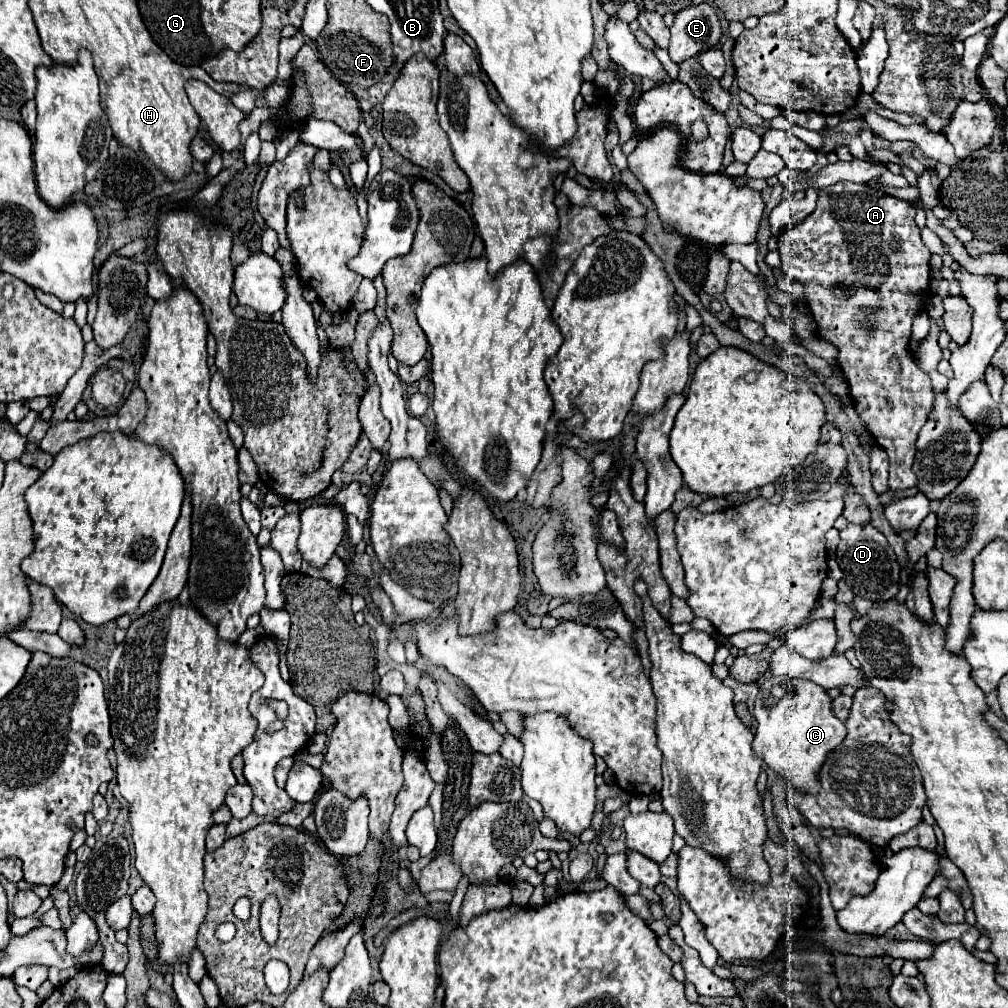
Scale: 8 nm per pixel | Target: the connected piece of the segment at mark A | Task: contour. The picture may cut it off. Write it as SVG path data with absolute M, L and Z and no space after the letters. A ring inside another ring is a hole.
M832 184L830 188L820 190L816 210L804 222L790 226L780 236L782 268L790 278L800 280L820 336L838 348L838 364L848 380L854 408L878 446L882 446L890 458L888 484L892 490L916 486L916 476L910 470L916 438L926 424L934 402L930 376L918 370L908 350L912 320L924 308L926 298L930 300L930 252L920 240L920 228L914 222L914 214L916 210L910 202L884 194L868 184ZM890 240L898 240L898 248L890 248ZM890 356L900 356L904 370L890 370Z

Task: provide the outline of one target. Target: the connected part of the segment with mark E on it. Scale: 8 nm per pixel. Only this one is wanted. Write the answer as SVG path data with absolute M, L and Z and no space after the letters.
M708 2L680 10L670 32L668 54L676 64L720 44L722 38L720 20Z

